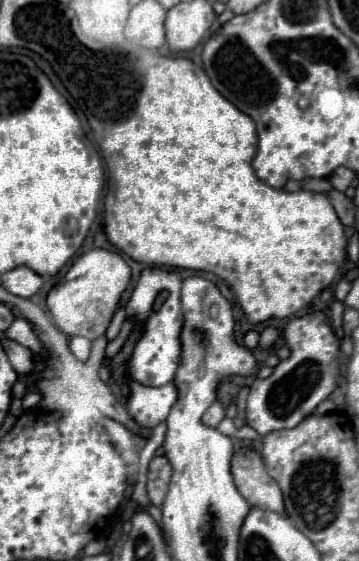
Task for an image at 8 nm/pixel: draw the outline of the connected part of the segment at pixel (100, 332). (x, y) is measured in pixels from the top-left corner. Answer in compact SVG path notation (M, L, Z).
M94 248L74 260L62 282L58 282L48 292L46 306L56 326L64 330L64 334L96 340L98 336L104 336L112 320L112 314L120 302L120 294L126 290L128 282L130 282L130 268L124 262L124 258L118 252Z

